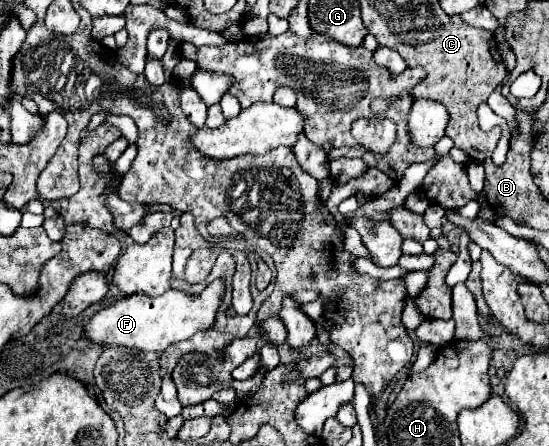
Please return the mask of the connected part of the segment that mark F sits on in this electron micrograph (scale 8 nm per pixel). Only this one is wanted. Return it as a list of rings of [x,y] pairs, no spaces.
[[[214,279],[202,293],[188,295],[182,291],[168,289],[164,295],[150,299],[146,295],[128,295],[116,299],[114,305],[108,305],[92,315],[84,325],[84,337],[90,343],[104,347],[128,347],[138,351],[156,351],[162,353],[170,345],[190,339],[196,331],[210,329],[214,325],[216,311],[224,297],[224,279]]]

